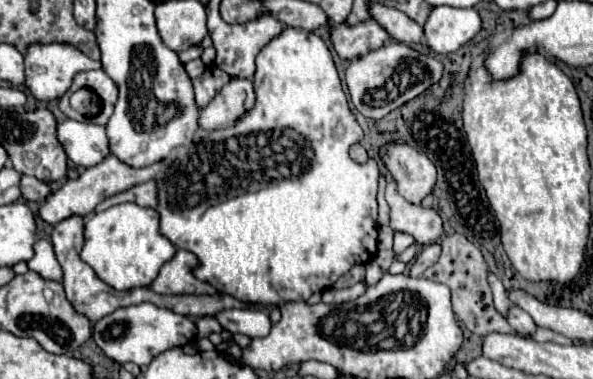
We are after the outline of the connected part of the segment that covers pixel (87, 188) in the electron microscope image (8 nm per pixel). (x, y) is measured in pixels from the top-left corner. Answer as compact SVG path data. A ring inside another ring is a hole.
M109 155L105 161L101 161L99 165L93 165L93 167L87 167L79 177L71 179L71 177L65 177L61 181L61 187L57 187L55 191L51 191L43 203L41 203L41 209L39 209L39 217L49 223L49 225L55 225L67 217L73 217L73 215L79 215L79 217L87 217L95 211L95 207L111 197L111 195L117 195L117 193L123 193L127 189L131 189L133 185L139 185L139 183L145 183L153 177L157 177L159 173L163 171L163 163L157 163L157 165L149 165L145 169L129 169L129 165L117 161L117 157Z

